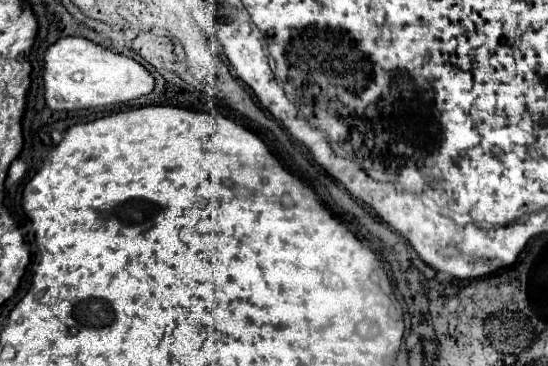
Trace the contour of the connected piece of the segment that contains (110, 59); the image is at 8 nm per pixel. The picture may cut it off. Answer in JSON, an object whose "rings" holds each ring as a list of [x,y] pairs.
{"rings":[[[60,38],[44,52],[44,102],[50,110],[80,110],[106,104],[128,102],[152,92],[154,78],[150,72],[126,58],[114,54],[86,38]]]}

